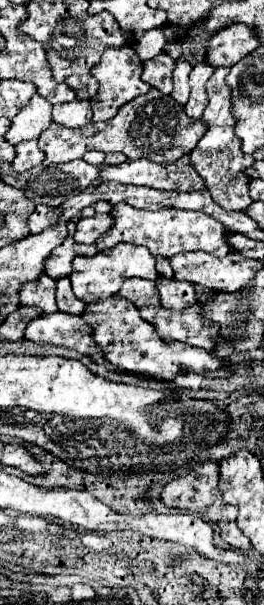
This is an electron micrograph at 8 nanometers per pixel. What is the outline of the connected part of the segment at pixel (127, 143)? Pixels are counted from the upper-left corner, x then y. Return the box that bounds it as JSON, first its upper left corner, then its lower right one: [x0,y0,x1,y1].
[37,90,207,166]

